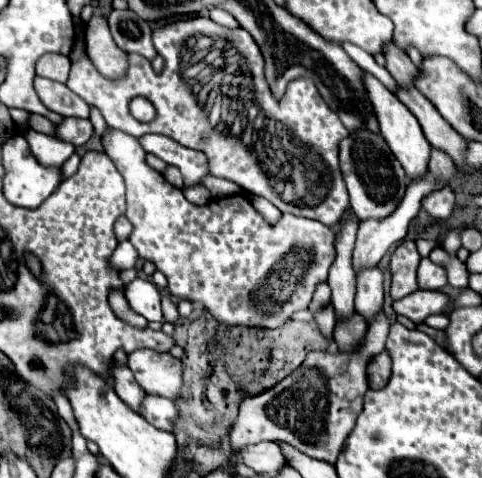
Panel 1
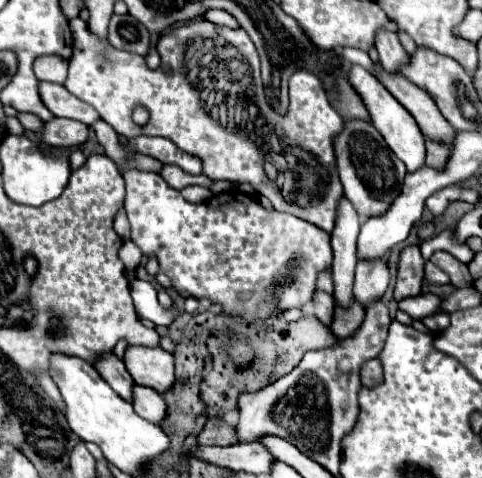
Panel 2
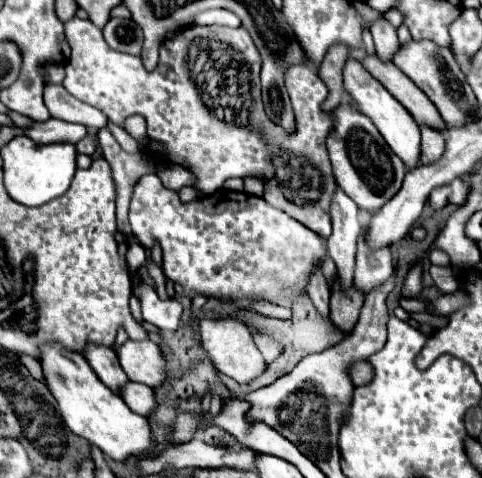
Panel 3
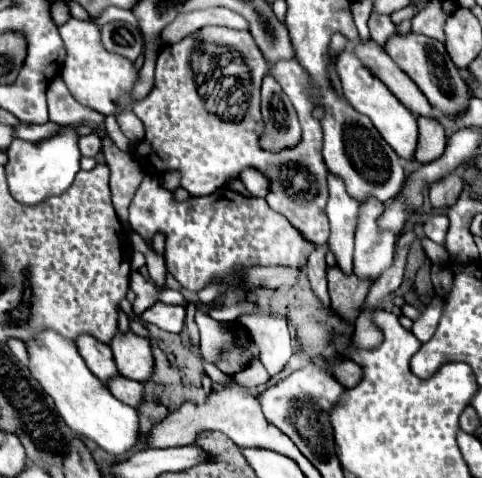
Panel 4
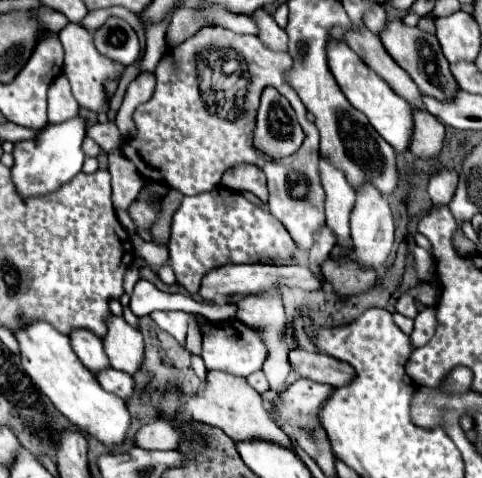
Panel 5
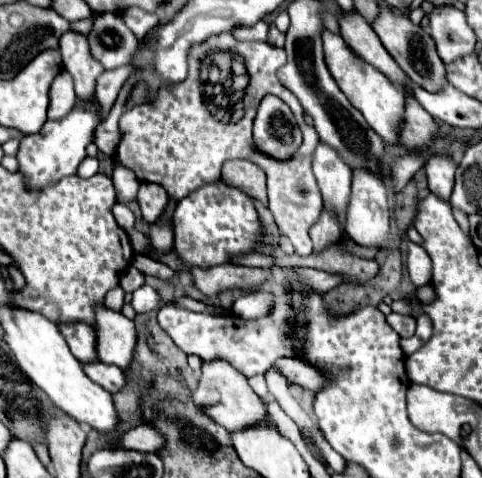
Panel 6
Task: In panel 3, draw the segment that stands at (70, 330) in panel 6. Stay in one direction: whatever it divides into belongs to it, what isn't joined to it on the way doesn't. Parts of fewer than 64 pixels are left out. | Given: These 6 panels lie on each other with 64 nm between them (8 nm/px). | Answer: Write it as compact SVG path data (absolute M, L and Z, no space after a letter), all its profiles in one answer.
M88 344L84 358L88 360L88 364L92 364L92 370L100 376L100 380L108 384L108 388L112 388L112 392L120 394L124 384L128 384L128 376L120 368L120 362L116 360L116 352L112 348Z

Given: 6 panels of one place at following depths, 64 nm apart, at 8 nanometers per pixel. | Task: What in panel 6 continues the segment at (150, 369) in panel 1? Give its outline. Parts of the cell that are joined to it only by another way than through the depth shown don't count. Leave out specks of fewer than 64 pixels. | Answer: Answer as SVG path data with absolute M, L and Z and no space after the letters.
M106 306L96 308L96 334L98 356L106 364L114 364L122 370L134 360L136 328L122 312L112 312Z

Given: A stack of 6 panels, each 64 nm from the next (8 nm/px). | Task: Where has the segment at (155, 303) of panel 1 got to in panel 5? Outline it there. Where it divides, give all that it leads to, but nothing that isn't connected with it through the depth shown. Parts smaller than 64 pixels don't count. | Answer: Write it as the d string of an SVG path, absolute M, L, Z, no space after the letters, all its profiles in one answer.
M156 310L150 314L152 320L166 330L168 334L172 334L182 346L186 340L186 332L188 332L188 314L186 312L168 312L168 310Z

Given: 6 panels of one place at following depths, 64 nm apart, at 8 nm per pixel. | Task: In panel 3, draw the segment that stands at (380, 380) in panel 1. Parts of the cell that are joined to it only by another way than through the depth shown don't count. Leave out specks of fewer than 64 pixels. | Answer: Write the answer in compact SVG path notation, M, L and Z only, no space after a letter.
M360 360L356 362L352 368L350 368L350 376L352 376L352 382L354 386L364 386L364 384L370 384L372 382L372 364L368 364L368 360Z

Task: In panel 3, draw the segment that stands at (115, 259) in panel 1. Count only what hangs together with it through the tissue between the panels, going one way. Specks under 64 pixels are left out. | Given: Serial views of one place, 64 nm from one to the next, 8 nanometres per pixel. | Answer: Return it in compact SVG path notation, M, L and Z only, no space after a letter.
M130 244L126 250L126 262L132 274L144 264L144 260L146 260L146 250L140 244Z

